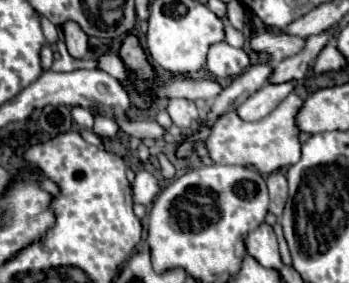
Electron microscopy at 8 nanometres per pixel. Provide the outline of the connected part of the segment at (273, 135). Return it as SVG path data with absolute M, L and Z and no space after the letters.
M290 93L270 115L260 121L246 123L236 113L226 113L218 117L212 125L212 133L204 143L214 163L220 165L256 165L256 169L264 175L270 175L282 167L294 165L300 157L298 143L298 127L294 125L294 109L302 105L302 99L296 93Z

